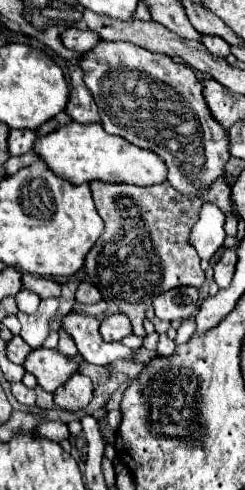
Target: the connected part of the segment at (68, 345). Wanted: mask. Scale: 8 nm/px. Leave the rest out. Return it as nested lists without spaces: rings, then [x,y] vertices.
[[[59,330],[59,352],[61,354],[67,354],[67,356],[75,356],[77,354],[77,348],[75,348],[75,342],[71,340],[71,336],[67,336],[67,332]]]

